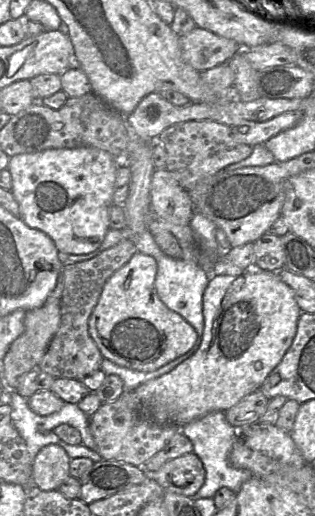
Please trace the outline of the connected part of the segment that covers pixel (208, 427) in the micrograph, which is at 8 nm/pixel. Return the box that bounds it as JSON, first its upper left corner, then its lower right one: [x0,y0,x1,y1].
[181,411,253,498]

